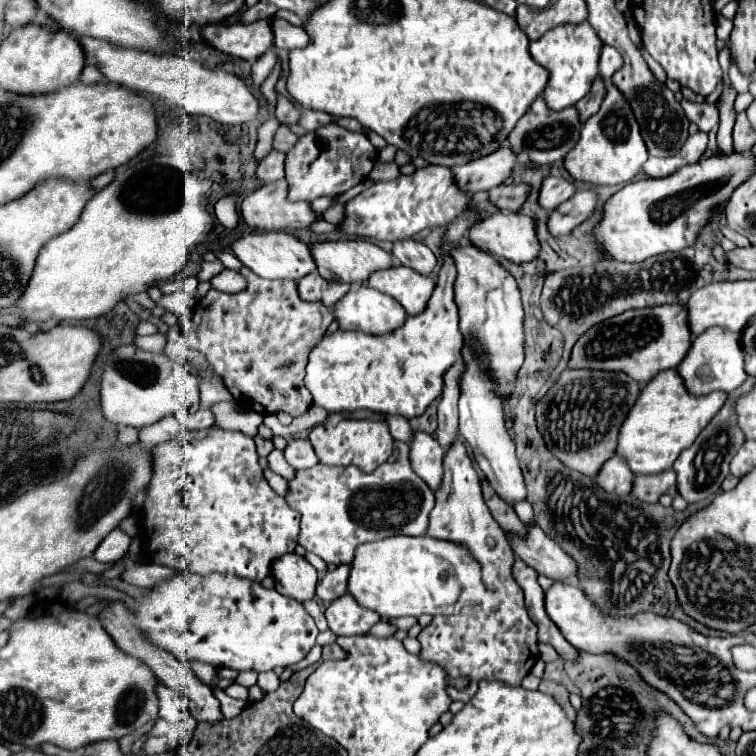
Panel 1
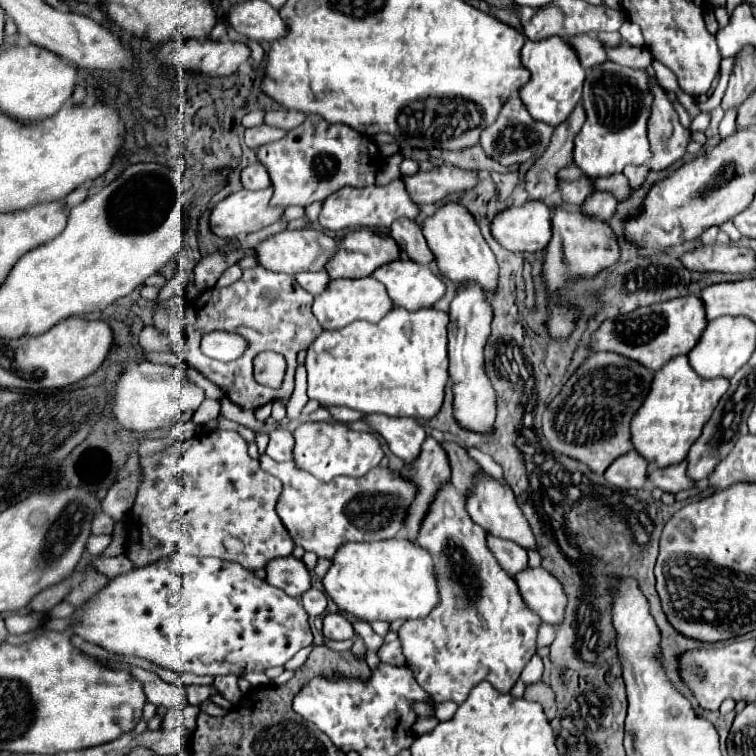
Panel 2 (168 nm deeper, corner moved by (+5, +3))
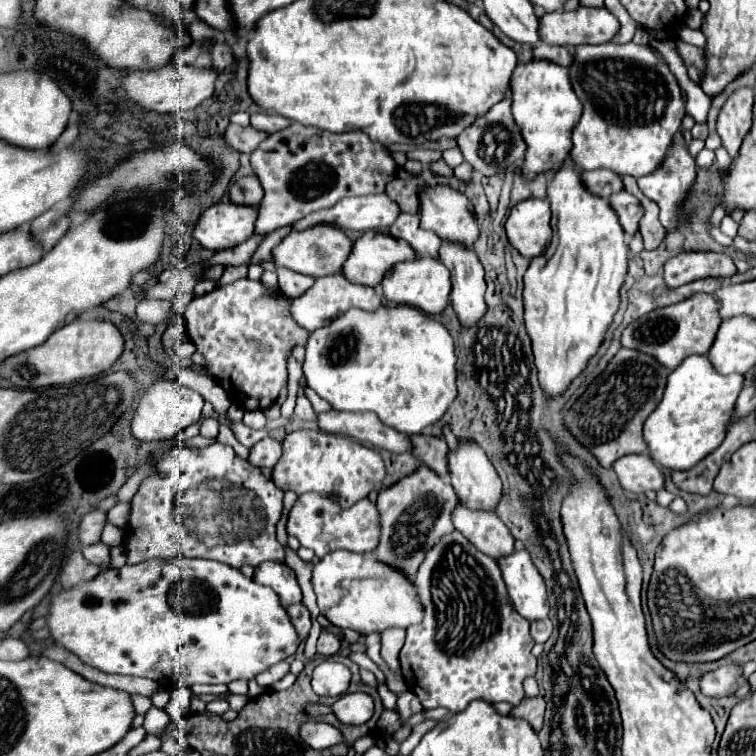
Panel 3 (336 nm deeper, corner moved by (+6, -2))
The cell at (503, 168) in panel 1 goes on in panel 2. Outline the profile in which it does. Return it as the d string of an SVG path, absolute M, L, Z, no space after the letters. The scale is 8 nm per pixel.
M444 164L432 172L418 172L414 176L402 176L402 182L410 198L420 206L436 204L448 194L468 190L478 184L476 172L466 172L450 164Z

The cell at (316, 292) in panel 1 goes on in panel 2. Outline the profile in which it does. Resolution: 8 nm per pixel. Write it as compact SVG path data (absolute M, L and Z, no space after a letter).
M322 270L322 272L302 272L302 274L296 276L296 280L306 292L310 292L312 296L318 296L320 292L326 290L330 276L328 276L326 270Z

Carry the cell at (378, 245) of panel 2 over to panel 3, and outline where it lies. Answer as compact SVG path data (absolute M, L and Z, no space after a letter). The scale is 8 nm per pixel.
M367 231L355 241L347 261L343 263L343 275L347 281L375 287L381 283L385 271L409 259L415 257L413 249L409 249L405 241L397 241L385 233Z

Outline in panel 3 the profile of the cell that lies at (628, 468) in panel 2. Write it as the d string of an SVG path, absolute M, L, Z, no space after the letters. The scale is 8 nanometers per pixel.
M625 455L613 463L613 469L621 487L631 493L645 493L649 489L659 491L665 481L649 455Z

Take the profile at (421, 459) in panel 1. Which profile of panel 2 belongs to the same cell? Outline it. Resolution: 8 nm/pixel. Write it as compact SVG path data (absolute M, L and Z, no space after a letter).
M366 414L364 422L378 432L390 446L390 450L410 464L426 438L424 428L414 418L390 418L384 414Z

